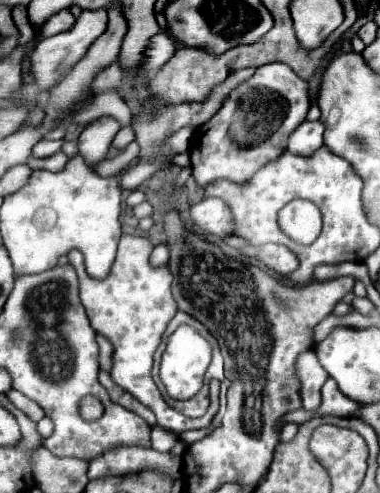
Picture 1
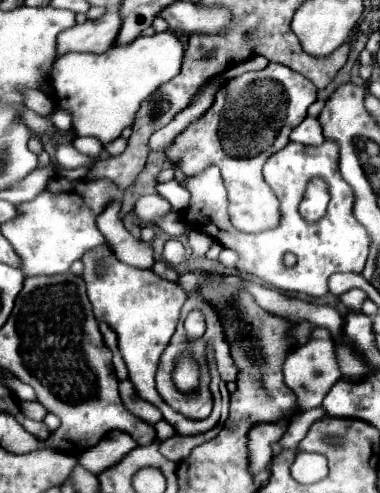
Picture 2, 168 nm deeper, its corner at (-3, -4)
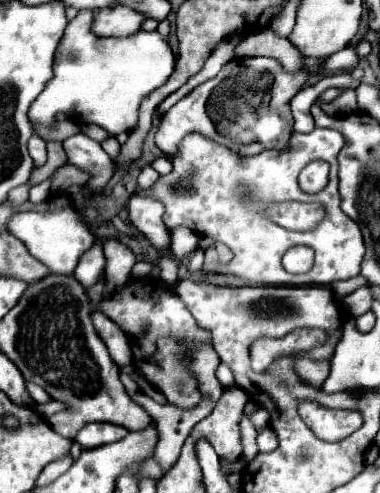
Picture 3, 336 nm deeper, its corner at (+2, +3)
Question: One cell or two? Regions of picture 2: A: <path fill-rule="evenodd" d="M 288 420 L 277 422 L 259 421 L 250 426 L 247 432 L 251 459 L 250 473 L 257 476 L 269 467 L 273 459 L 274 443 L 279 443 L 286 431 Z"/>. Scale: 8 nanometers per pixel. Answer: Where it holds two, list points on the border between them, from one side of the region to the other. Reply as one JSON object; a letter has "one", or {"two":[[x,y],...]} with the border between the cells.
{"A":"one"}

